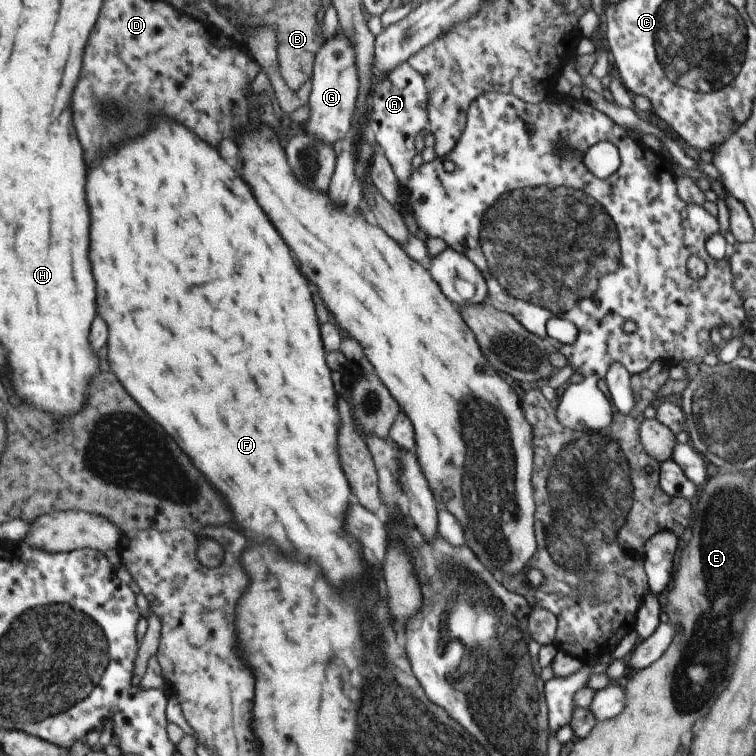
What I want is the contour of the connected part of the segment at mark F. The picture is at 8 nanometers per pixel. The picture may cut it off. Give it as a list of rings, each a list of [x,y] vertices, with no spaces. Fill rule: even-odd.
[[[163,118],[157,122],[153,132],[131,140],[125,148],[113,148],[97,160],[97,164],[89,166],[89,208],[93,208],[93,274],[97,276],[97,310],[111,328],[109,362],[113,372],[117,372],[117,378],[125,388],[129,388],[129,392],[133,392],[133,398],[149,412],[149,416],[153,416],[183,446],[187,456],[191,456],[197,468],[205,472],[213,486],[223,492],[223,498],[229,504],[235,522],[243,526],[243,532],[253,530],[257,538],[271,538],[285,556],[301,562],[315,560],[333,586],[361,580],[367,574],[367,568],[361,560],[359,544],[343,540],[343,514],[349,506],[349,486],[335,452],[339,416],[313,298],[307,280],[299,274],[289,254],[289,248],[255,204],[249,188],[239,176],[235,176],[211,144],[187,126],[177,124],[177,120]]]

